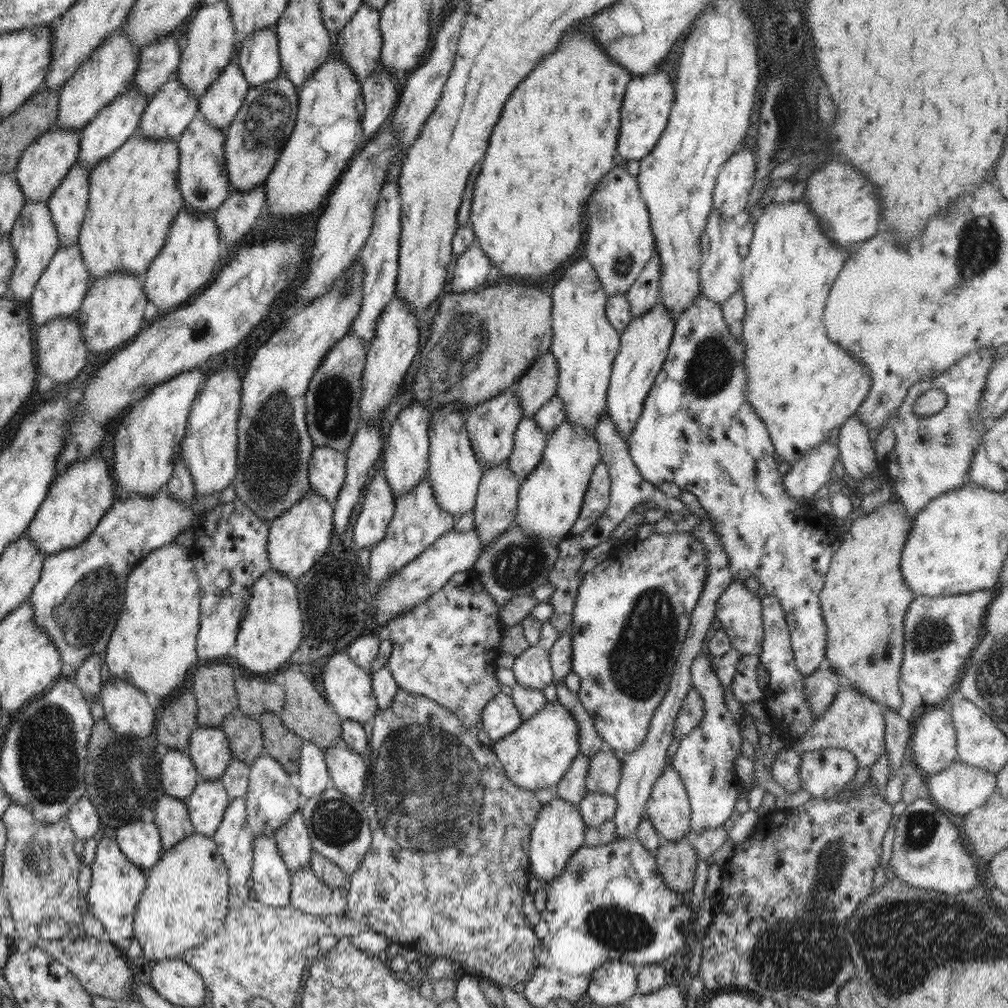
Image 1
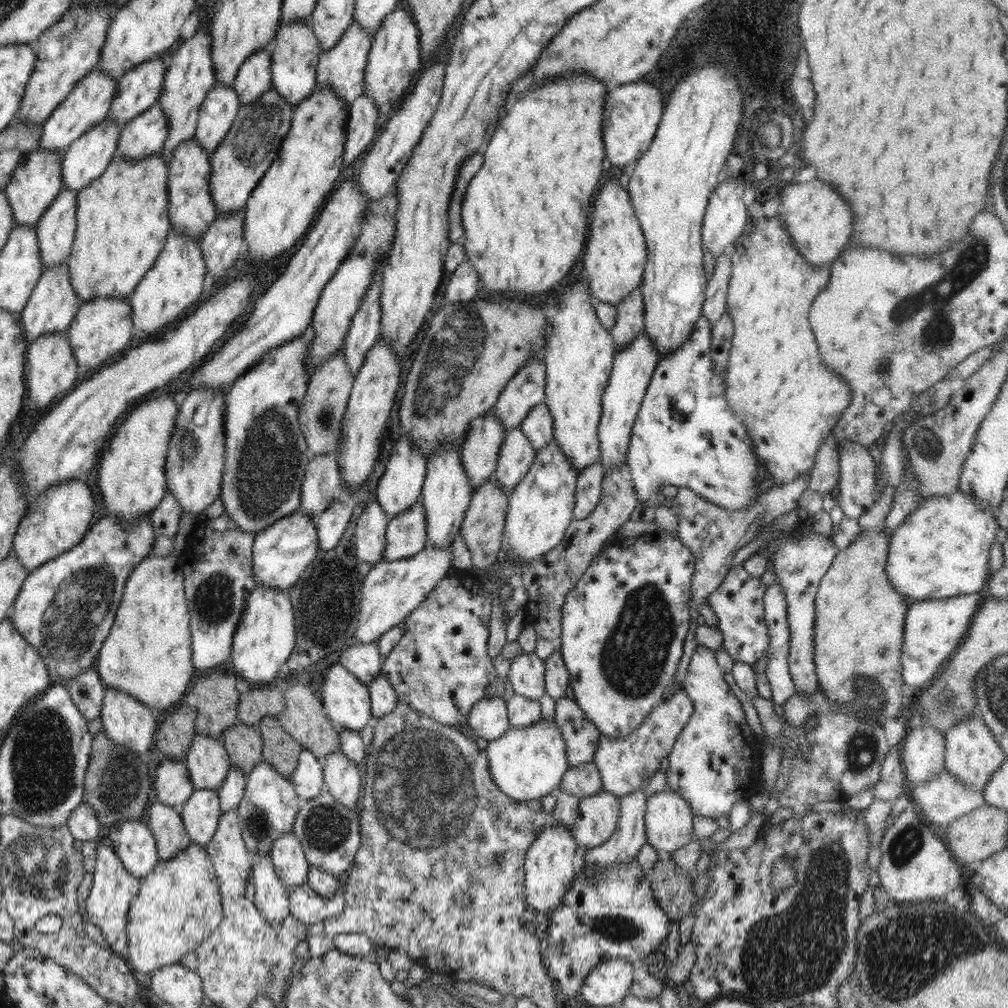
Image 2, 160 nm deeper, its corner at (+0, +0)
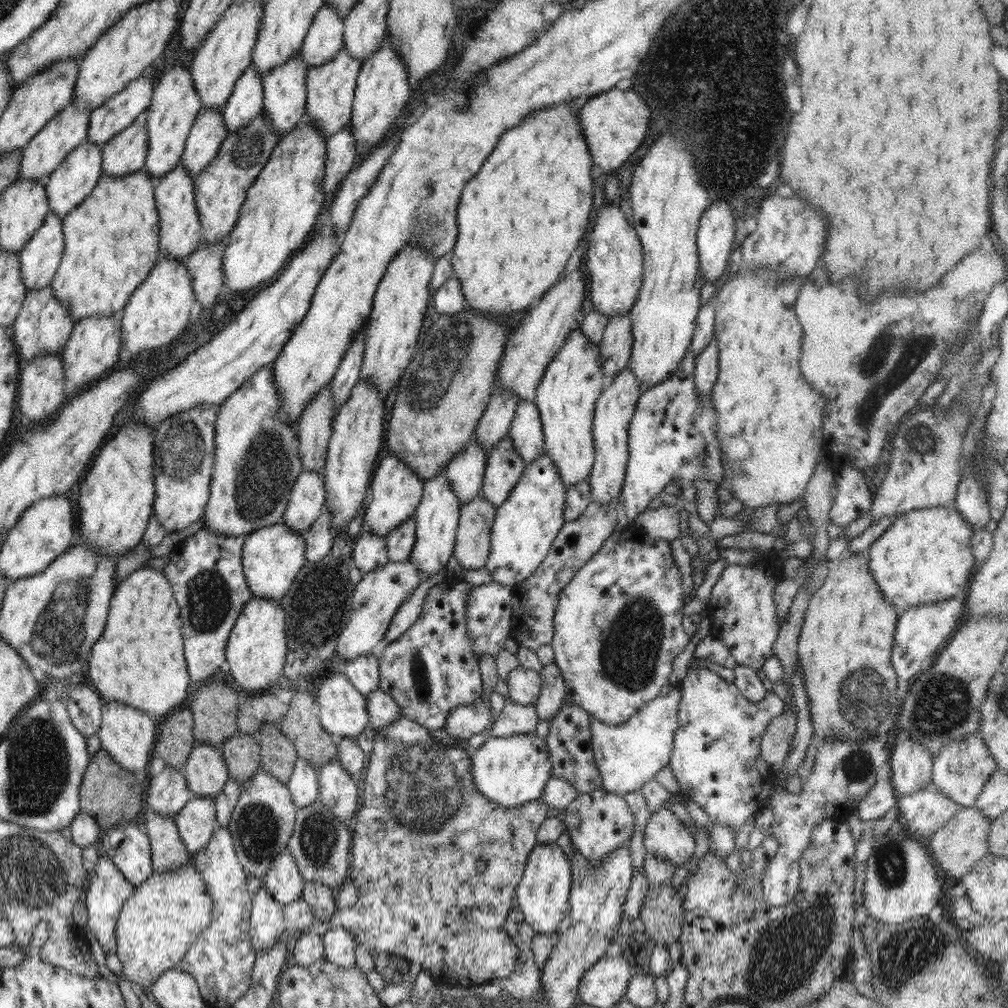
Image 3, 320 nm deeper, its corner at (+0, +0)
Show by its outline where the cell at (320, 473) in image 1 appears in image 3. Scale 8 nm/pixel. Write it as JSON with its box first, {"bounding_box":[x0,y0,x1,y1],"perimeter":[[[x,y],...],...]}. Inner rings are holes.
{"bounding_box":[282,470,325,532],"perimeter":[[[303,470],[292,487],[282,521],[292,530],[306,532],[321,515],[325,507],[325,496],[322,472]]]}

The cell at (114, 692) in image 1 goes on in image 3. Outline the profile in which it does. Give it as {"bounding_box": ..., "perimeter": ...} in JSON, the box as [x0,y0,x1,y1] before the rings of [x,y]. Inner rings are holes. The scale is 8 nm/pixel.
{"bounding_box":[97,700,158,773],"perimeter":[[[108,700],[101,709],[100,731],[97,732],[101,746],[122,768],[130,772],[144,773],[144,768],[150,760],[154,742],[156,742],[156,726],[158,720],[138,709],[122,702]]]}

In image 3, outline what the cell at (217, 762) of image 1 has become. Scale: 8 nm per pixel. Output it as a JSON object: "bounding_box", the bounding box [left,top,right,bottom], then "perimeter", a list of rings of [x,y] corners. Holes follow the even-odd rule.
{"bounding_box":[183,744,229,798],"perimeter":[[[206,744],[195,745],[183,771],[188,789],[198,797],[214,798],[229,778],[220,747]]]}

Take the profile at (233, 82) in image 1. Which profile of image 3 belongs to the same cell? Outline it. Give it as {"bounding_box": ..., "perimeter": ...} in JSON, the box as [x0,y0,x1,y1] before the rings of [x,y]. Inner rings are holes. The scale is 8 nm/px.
{"bounding_box":[179,106,228,178],"perimeter":[[[220,106],[202,108],[190,129],[179,164],[188,168],[192,178],[200,175],[208,167],[228,136],[221,110]]]}

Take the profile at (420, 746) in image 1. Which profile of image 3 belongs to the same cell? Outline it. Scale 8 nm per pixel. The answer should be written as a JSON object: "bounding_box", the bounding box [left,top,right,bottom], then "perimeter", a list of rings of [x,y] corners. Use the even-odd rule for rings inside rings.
{"bounding_box":[298,714,551,990],"perimeter":[[[400,714],[398,721],[394,721],[377,733],[373,741],[373,751],[366,770],[366,778],[364,778],[362,806],[358,810],[358,816],[350,823],[353,833],[349,881],[358,890],[358,901],[351,908],[337,909],[326,923],[316,920],[315,924],[304,929],[302,933],[298,933],[298,936],[305,934],[325,936],[328,932],[342,929],[353,936],[356,945],[362,944],[366,947],[366,950],[374,958],[386,952],[409,962],[417,962],[422,969],[430,972],[431,977],[438,985],[462,986],[473,990],[478,985],[490,983],[492,980],[505,979],[515,969],[518,949],[516,943],[508,935],[508,931],[504,929],[504,924],[506,924],[509,910],[516,904],[516,889],[520,884],[529,853],[537,845],[536,831],[550,815],[551,809],[540,799],[512,808],[504,808],[490,801],[474,785],[469,756],[470,753],[464,747],[443,745],[430,735],[428,729],[422,727],[418,722],[406,719],[402,714]]]}

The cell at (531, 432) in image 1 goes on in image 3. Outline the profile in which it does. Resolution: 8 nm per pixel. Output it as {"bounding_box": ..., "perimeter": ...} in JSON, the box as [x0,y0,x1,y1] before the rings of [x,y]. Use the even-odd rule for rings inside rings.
{"bounding_box":[480,436,525,507],"perimeter":[[[506,436],[488,452],[480,494],[499,507],[510,496],[525,466],[515,451],[512,439]]]}

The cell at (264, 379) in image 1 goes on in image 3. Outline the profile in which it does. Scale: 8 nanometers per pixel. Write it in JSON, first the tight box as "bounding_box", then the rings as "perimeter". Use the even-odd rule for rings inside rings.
{"bounding_box":[197,365,303,536],"perimeter":[[[267,365],[245,380],[218,406],[210,494],[203,510],[203,522],[199,520],[197,526],[224,536],[243,536],[257,528],[282,522],[292,487],[303,471],[296,424],[287,420],[282,403],[277,386],[273,384],[273,370]]]}

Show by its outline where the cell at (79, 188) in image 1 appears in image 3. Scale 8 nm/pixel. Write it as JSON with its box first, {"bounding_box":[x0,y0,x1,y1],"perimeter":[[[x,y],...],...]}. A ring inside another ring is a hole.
{"bounding_box":[19,213,64,291],"perimeter":[[[48,213],[42,227],[19,251],[22,282],[27,291],[46,288],[52,282],[64,250],[62,221]]]}

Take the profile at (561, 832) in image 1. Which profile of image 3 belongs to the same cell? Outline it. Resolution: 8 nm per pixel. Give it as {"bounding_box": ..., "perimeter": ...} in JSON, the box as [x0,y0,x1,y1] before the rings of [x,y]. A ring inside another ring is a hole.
{"bounding_box":[515,842,571,935],"perimeter":[[[556,842],[537,844],[526,861],[526,866],[516,889],[515,902],[521,908],[524,920],[537,935],[556,932],[565,925],[569,910],[571,883],[571,860]]]}

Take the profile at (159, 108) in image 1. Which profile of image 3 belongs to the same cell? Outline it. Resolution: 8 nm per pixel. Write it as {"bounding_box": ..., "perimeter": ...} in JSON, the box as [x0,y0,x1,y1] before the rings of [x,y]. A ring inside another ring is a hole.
{"bounding_box":[102,123,146,177],"perimeter":[[[132,123],[104,144],[102,176],[122,177],[136,173],[144,167],[146,155],[146,127]]]}

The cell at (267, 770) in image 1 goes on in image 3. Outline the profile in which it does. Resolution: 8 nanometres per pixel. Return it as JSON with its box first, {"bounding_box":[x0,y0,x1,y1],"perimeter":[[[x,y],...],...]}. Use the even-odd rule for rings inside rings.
{"bounding_box":[227,768,298,878],"perimeter":[[[261,768],[241,785],[240,798],[232,811],[227,828],[234,839],[237,859],[249,878],[263,878],[272,866],[272,861],[287,848],[295,829],[298,811],[286,784]]]}

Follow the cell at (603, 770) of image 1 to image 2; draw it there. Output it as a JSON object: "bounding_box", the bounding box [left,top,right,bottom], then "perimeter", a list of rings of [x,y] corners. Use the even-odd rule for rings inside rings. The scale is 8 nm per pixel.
{"bounding_box":[559,762,604,798],"perimeter":[[[593,762],[580,764],[564,773],[559,790],[578,798],[603,791],[604,784],[597,766]]]}

